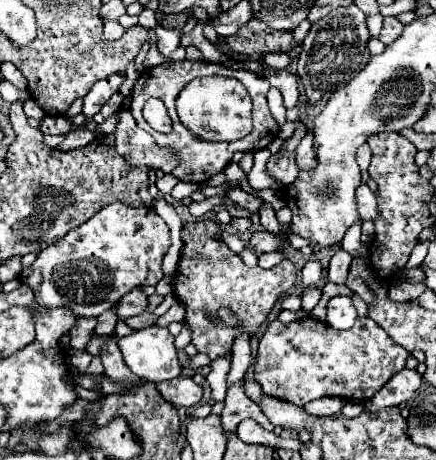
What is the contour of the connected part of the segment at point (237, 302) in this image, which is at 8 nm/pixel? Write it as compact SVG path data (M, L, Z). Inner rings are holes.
M213 219L185 223L181 231L181 259L173 281L173 295L185 307L185 325L191 329L193 335L191 343L197 347L199 353L207 353L209 357L227 355L239 331L247 335L261 331L275 301L281 297L281 293L293 289L297 281L297 269L289 259L283 259L269 271L247 267L241 257L227 247L221 233L221 225ZM221 307L229 307L237 315L241 327L229 327L217 315Z

